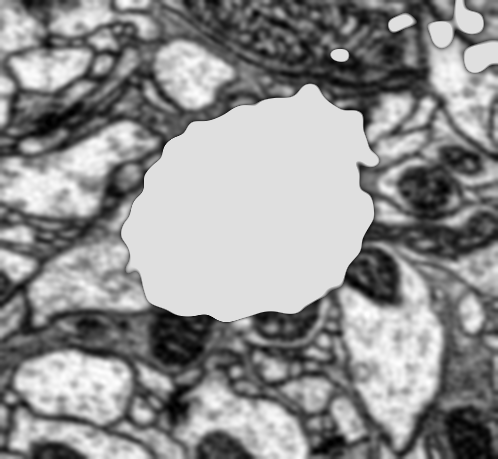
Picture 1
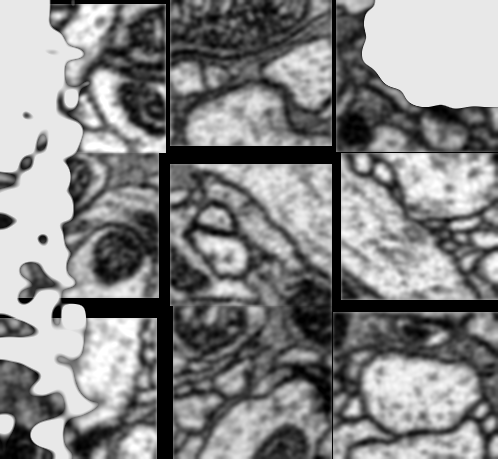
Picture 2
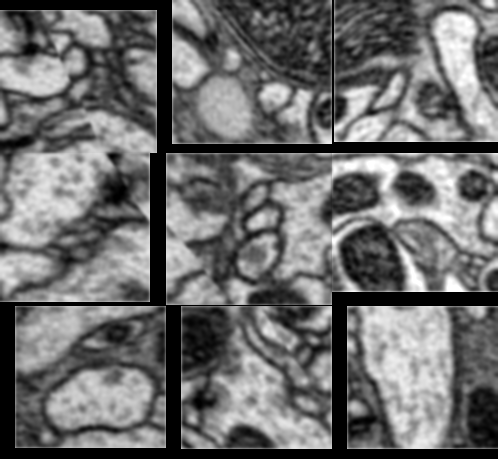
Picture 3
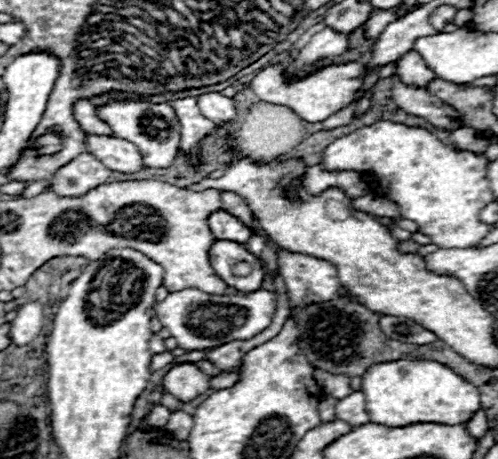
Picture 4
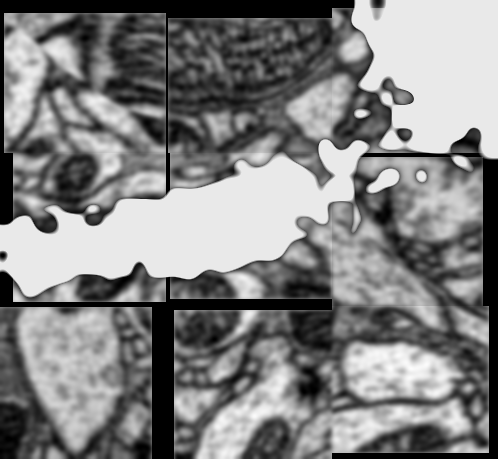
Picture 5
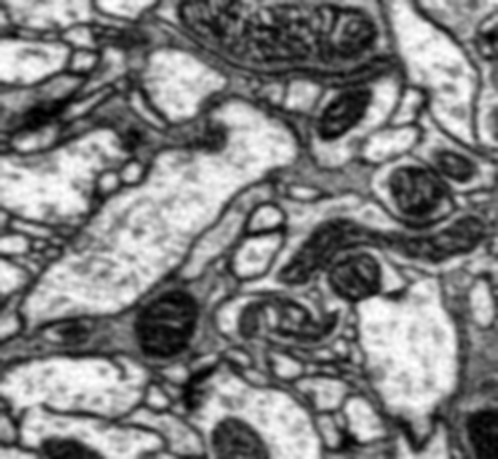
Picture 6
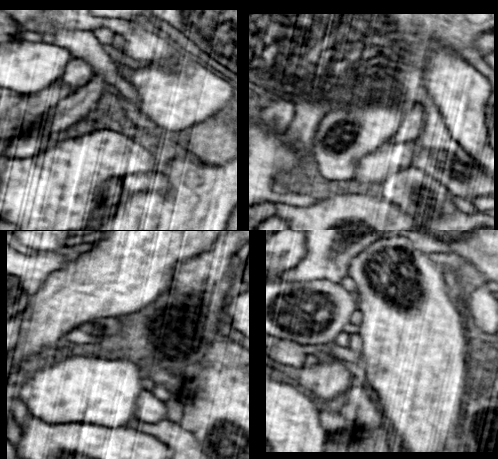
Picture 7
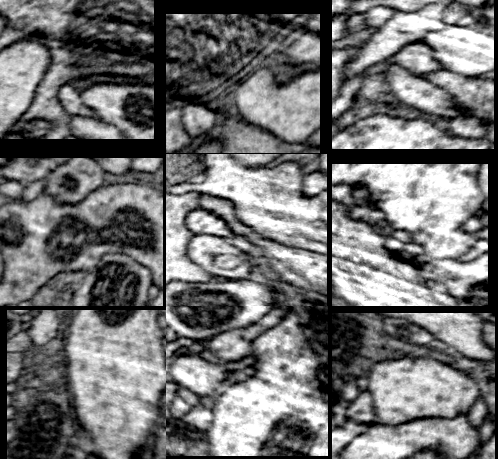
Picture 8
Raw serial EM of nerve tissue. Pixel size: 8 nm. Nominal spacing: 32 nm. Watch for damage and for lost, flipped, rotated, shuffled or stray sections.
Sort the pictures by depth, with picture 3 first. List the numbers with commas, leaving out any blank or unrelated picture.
3, 4, 8, 7, 5, 1, 6, 2

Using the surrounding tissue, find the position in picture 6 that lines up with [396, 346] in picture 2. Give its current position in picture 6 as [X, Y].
[89, 345]

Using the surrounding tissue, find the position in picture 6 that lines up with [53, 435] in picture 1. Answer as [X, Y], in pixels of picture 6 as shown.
[66, 432]

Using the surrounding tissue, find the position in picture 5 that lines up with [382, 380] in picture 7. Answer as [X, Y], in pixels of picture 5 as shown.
[110, 387]

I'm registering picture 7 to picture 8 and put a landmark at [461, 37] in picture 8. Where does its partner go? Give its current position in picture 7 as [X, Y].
[37, 53]

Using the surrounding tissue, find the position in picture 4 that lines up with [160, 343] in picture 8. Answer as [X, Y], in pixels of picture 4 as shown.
[148, 347]

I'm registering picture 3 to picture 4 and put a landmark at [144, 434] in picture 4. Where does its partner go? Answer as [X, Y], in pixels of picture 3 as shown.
[368, 425]

